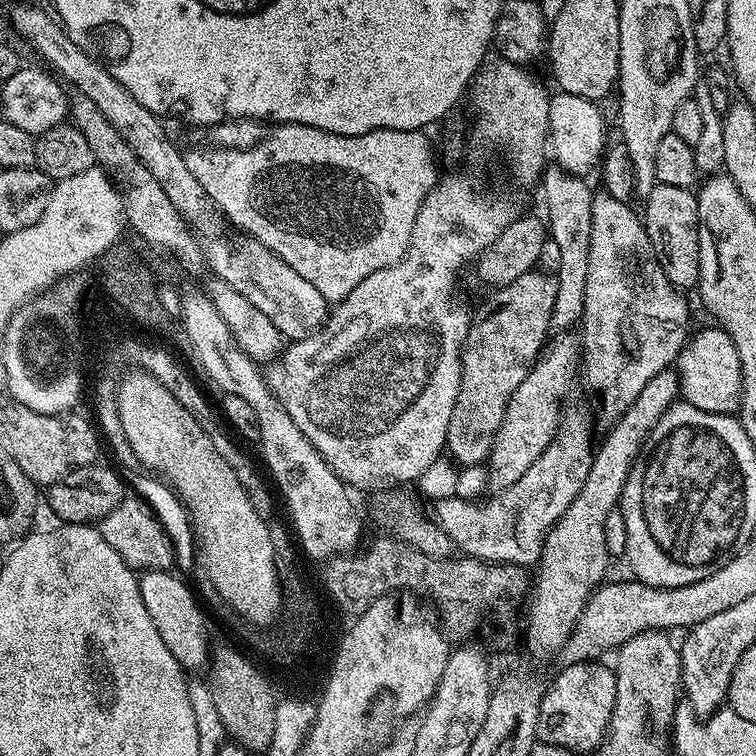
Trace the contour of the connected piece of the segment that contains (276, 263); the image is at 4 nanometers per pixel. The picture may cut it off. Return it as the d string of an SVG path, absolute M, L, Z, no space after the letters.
M244 239L242 244L232 246L224 240L214 241L206 248L205 259L217 279L233 286L248 302L261 310L274 326L278 327L281 337L300 340L323 327L330 311L329 301L315 289L312 282L306 281L292 266L282 262L268 247L254 239Z

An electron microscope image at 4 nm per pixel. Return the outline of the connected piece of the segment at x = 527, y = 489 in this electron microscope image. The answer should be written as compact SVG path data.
M572 412L569 416L567 413L567 415L561 419L558 430L550 442L550 446L546 446L546 450L542 452L542 458L538 458L538 462L534 462L534 466L530 466L530 470L526 470L526 474L522 474L522 478L518 478L518 482L514 482L514 486L499 489L499 491L495 494L489 495L483 502L473 503L473 501L463 500L457 496L451 496L445 500L437 500L434 504L434 508L436 508L436 513L434 513L436 524L444 531L444 533L447 534L448 537L452 539L453 545L455 545L455 547L459 549L463 555L472 556L476 560L487 560L493 564L519 564L521 566L535 565L537 561L539 561L542 550L544 549L544 543L548 537L548 532L555 526L558 520L562 518L562 514L566 514L566 508L570 506L570 502L574 502L574 498L578 494L578 490L582 490L582 486L586 482L586 474L590 474L590 466L592 465L593 455L594 442L592 446L591 422L588 421L587 418L580 412Z

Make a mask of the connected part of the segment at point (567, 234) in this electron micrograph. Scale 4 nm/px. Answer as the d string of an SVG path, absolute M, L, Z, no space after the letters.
M552 162L545 167L542 173L542 188L544 184L544 204L548 207L546 215L547 235L559 247L562 254L560 268L554 273L558 282L558 298L554 300L554 314L552 315L552 332L564 334L572 327L579 325L584 319L586 306L586 274L590 270L590 226L592 225L592 198L594 188L588 185L589 181L582 176L570 174L559 164Z

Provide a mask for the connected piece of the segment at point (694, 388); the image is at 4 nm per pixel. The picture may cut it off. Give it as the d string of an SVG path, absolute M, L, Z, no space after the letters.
M720 326L704 328L693 335L680 351L680 357L674 365L676 374L680 378L680 391L685 404L698 406L698 410L706 410L710 414L726 414L731 416L739 413L740 391L742 390L742 362L738 360L738 350L734 350L732 336L726 334Z

